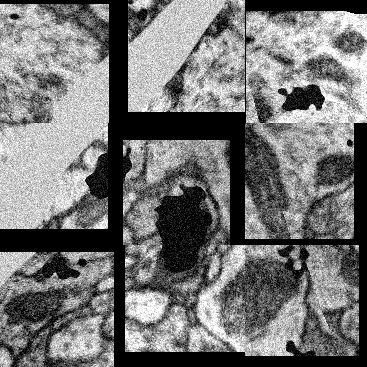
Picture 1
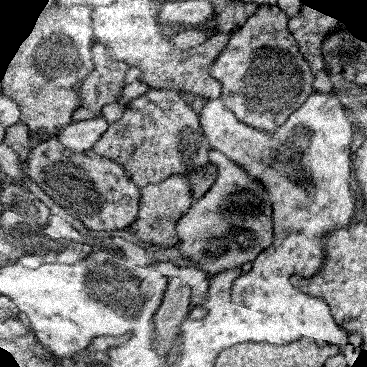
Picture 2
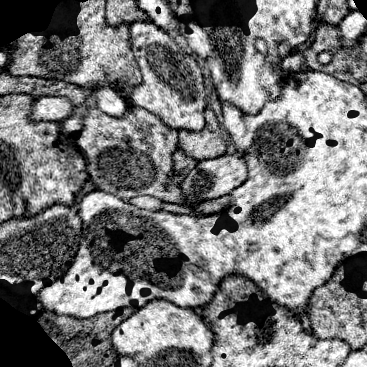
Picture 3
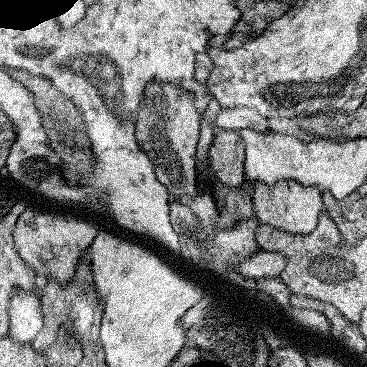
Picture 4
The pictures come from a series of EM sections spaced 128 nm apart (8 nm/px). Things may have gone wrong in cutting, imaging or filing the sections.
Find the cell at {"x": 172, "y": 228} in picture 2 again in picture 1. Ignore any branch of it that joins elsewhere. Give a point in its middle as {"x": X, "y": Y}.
{"x": 144, "y": 215}

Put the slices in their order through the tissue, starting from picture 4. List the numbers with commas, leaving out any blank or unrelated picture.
4, 1, 3, 2

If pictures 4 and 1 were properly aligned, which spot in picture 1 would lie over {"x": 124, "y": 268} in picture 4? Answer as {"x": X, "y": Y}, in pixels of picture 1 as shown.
{"x": 281, "y": 321}

